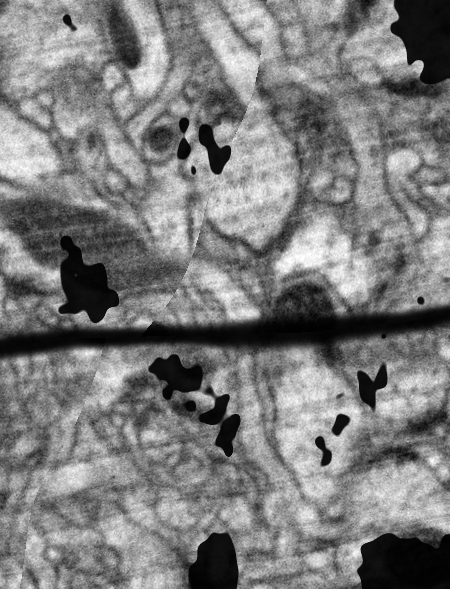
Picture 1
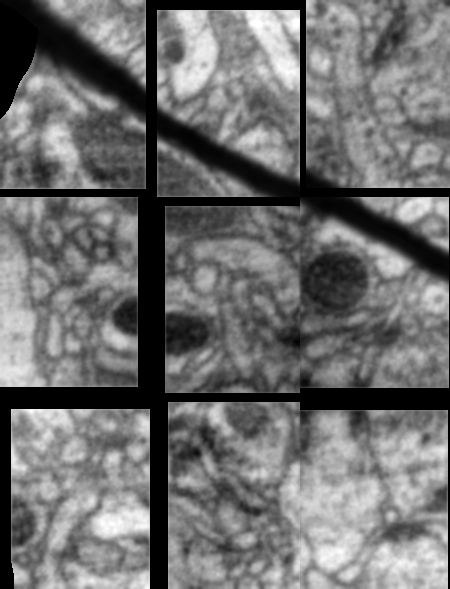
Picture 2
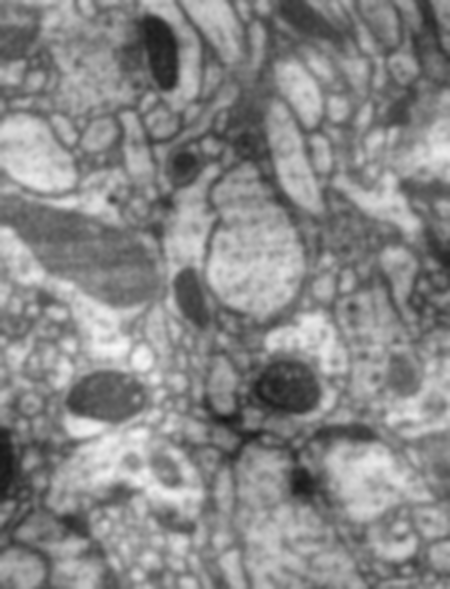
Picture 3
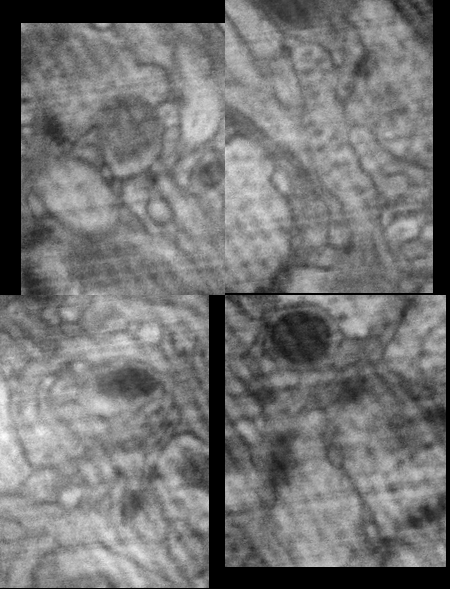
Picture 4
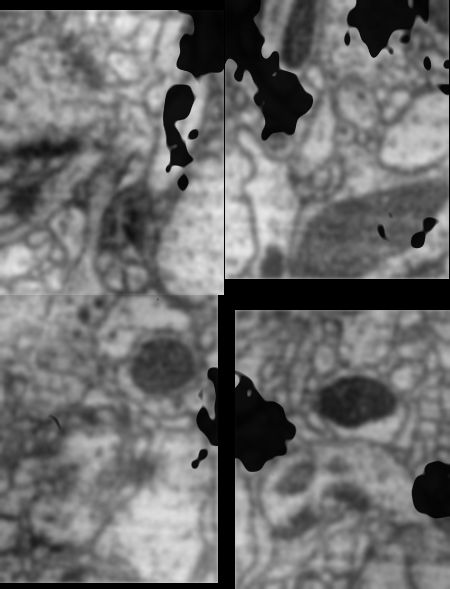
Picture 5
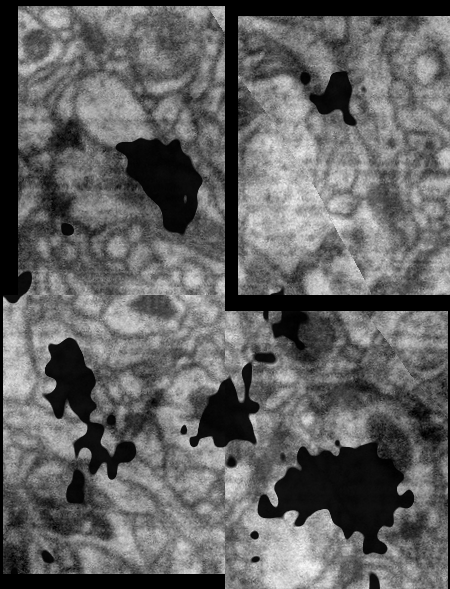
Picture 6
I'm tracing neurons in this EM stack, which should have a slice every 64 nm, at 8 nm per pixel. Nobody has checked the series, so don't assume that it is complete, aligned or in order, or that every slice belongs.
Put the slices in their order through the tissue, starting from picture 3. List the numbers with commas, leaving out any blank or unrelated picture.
3, 5, 1, 2, 4, 6

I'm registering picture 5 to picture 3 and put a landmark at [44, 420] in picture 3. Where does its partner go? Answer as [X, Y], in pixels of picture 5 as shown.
[423, 425]

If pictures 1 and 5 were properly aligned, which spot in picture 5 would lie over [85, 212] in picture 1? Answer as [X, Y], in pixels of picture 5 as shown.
[357, 203]

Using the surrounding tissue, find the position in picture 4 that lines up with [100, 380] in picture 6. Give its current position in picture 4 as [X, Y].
[91, 462]

